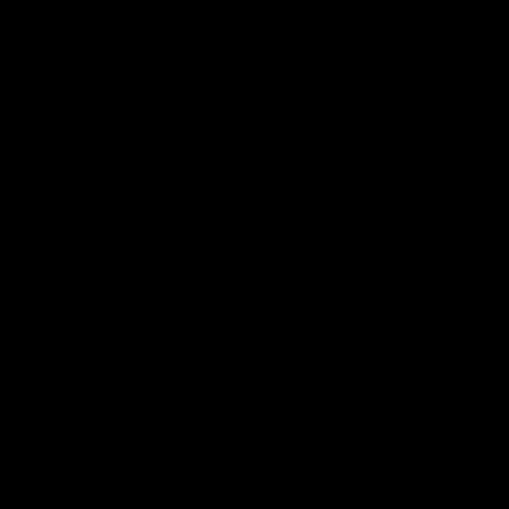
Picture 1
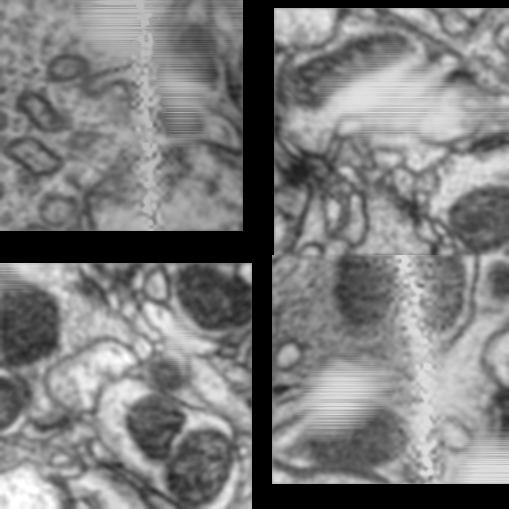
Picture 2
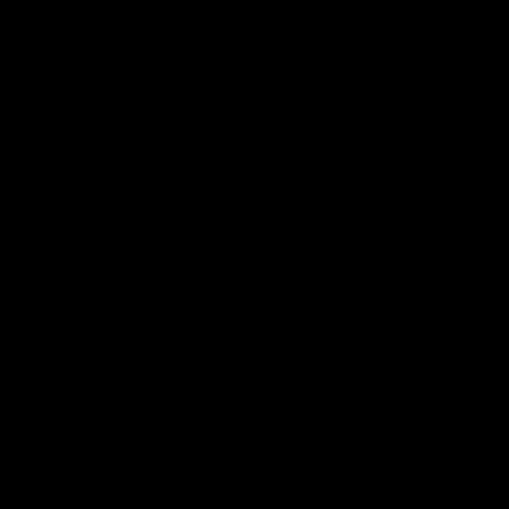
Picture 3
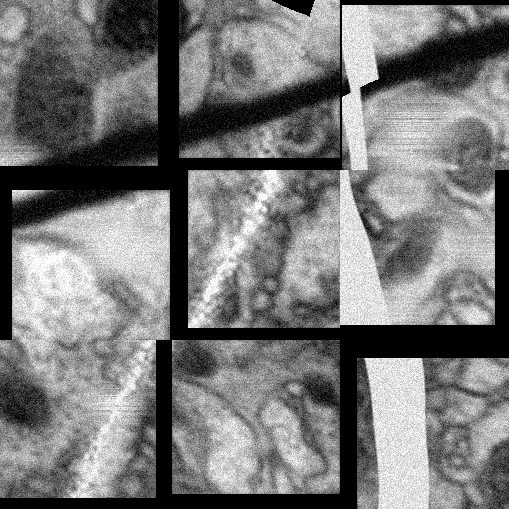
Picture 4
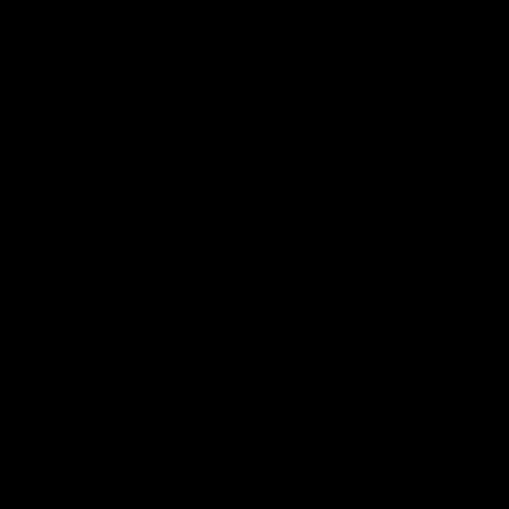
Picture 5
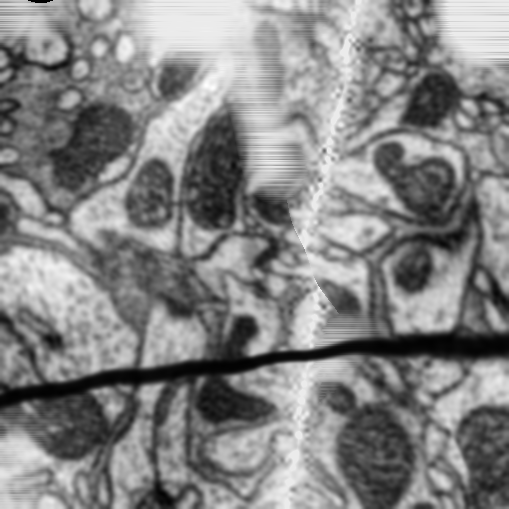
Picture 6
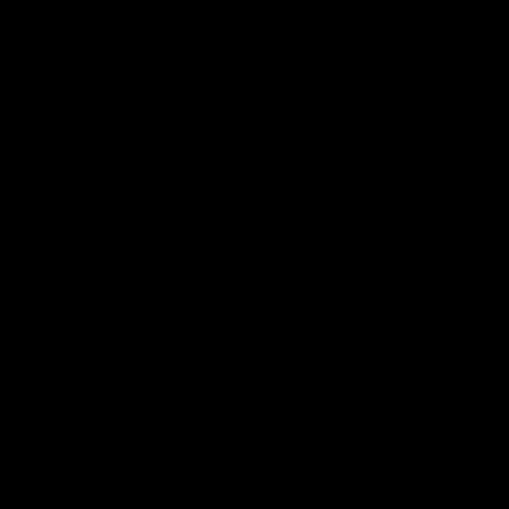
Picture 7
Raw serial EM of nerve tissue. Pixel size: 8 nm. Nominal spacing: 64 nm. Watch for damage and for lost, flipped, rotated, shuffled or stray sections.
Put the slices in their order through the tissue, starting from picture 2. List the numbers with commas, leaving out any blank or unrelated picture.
2, 4, 6

